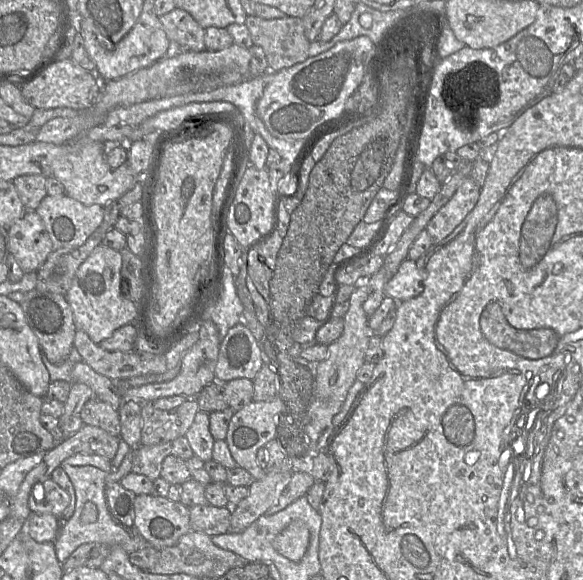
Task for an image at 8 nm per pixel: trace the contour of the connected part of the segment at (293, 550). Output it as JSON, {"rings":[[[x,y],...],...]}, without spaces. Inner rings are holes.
{"rings":[[[302,520],[292,521],[273,540],[275,550],[292,562],[300,561],[307,552],[310,532]]]}

